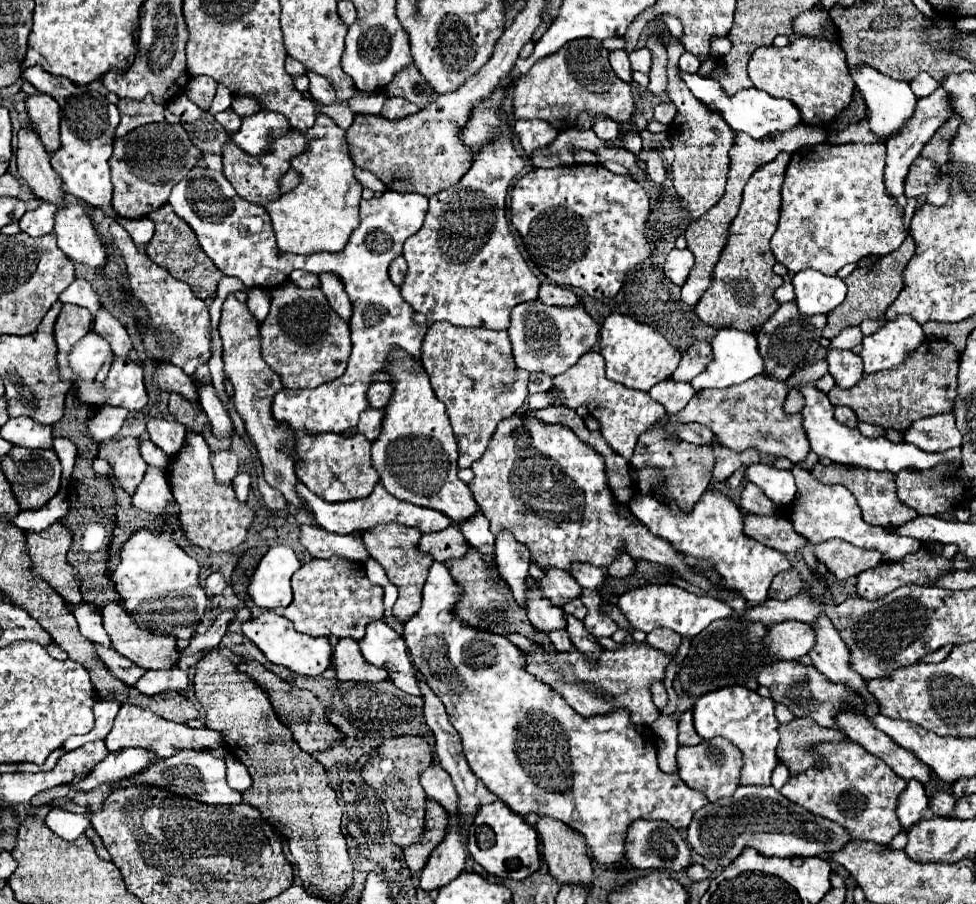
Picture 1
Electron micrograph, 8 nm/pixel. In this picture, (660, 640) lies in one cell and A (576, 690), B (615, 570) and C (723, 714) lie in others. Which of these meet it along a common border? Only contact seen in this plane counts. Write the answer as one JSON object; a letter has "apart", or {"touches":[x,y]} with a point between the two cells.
{"A":{"touches":[659,648]},"B":"apart","C":"apart"}

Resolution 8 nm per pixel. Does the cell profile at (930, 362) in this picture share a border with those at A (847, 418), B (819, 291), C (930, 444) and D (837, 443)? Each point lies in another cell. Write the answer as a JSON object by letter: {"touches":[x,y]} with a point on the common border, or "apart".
{"A":{"touches":[851,409]},"B":"apart","C":{"touches":[924,417]},"D":{"touches":[829,400]}}

